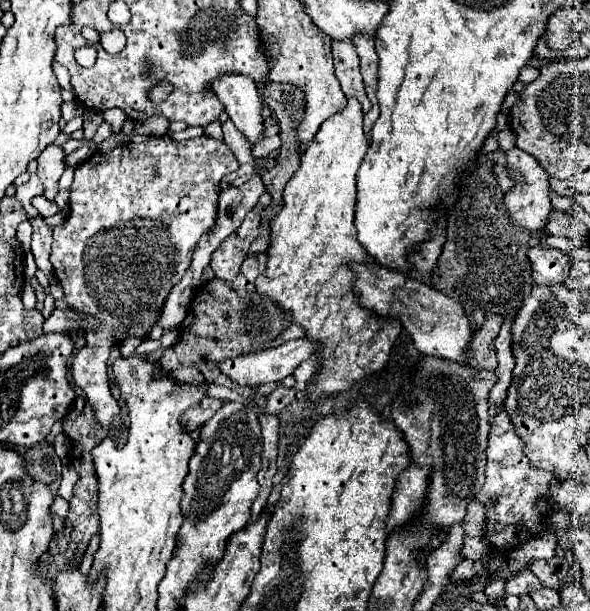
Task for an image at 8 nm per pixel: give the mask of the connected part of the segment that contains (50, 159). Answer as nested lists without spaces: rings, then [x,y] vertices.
[[[50,144],[38,158],[38,176],[44,184],[44,198],[54,200],[58,194],[58,180],[62,172],[68,168],[64,164],[64,152],[60,146]]]

